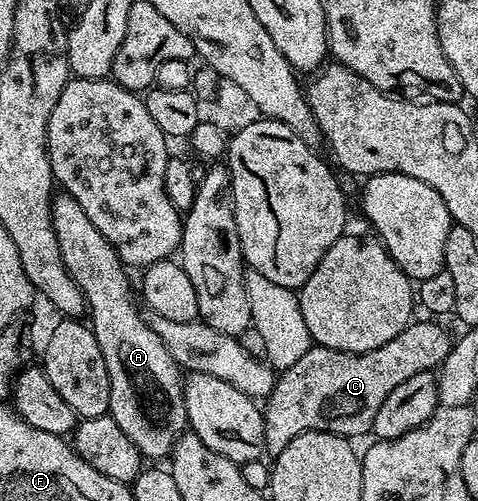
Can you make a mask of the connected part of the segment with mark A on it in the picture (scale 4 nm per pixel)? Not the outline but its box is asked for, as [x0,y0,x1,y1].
[50,190,188,461]

